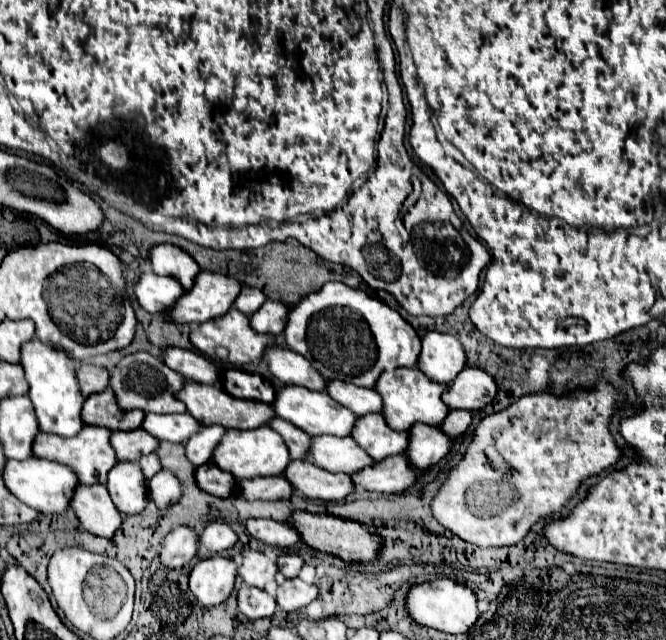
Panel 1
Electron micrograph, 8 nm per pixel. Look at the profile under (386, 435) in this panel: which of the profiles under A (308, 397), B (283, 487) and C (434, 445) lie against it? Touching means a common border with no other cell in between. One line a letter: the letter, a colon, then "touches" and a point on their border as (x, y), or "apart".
A: touches (353, 426)
B: apart
C: touches (409, 442)

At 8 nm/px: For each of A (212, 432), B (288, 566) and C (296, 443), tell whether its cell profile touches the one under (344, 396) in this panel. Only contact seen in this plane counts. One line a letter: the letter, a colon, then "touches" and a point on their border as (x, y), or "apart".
A: apart
B: apart
C: apart

